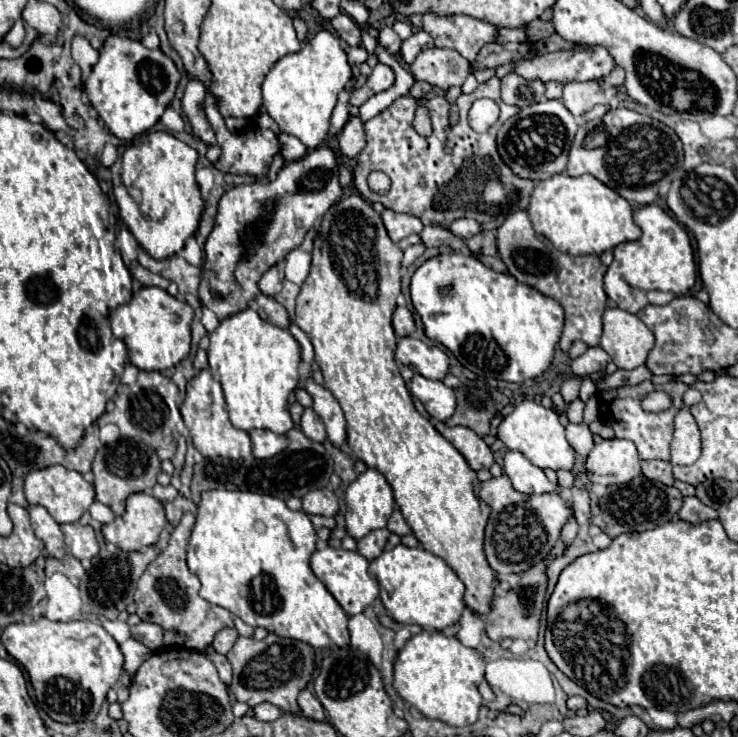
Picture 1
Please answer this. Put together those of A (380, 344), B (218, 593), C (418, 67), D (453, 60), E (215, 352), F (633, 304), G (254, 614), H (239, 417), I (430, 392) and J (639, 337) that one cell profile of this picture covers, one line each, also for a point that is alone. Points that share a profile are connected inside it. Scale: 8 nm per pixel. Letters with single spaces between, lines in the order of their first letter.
A
B G
C D
E H
F
I
J

